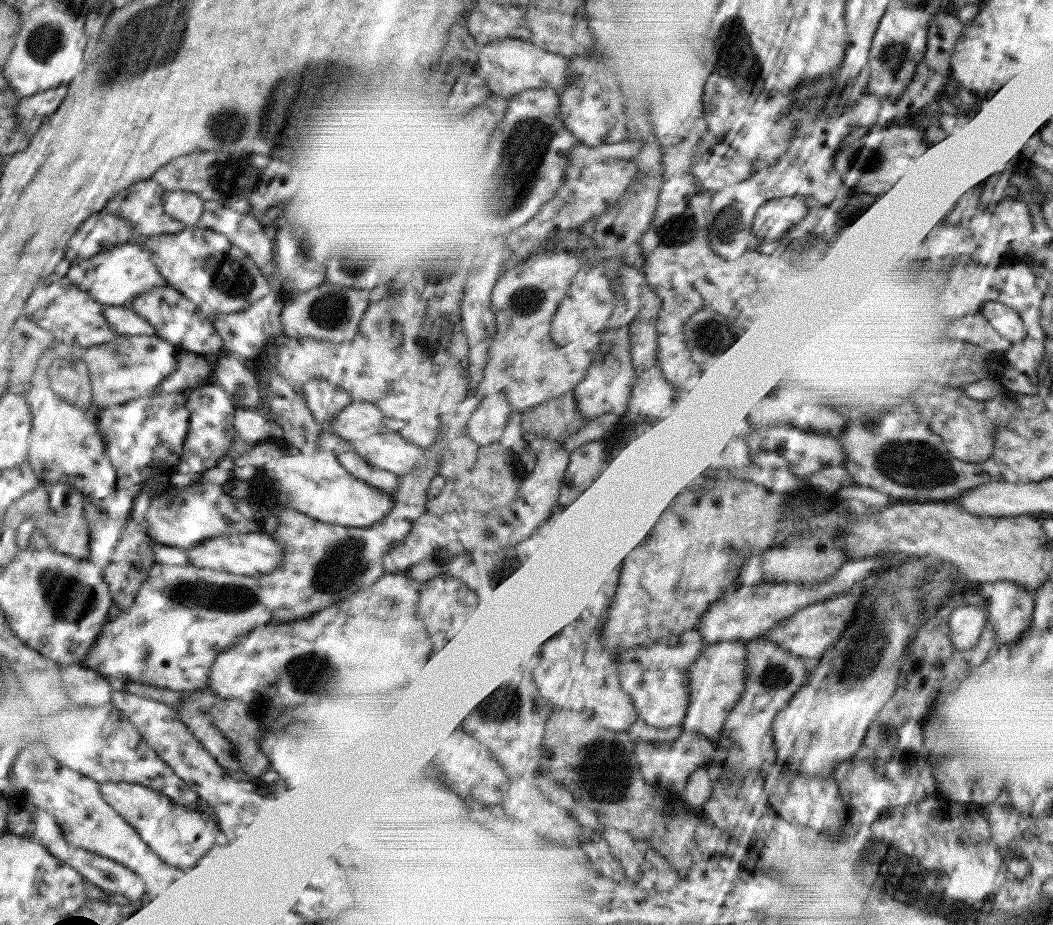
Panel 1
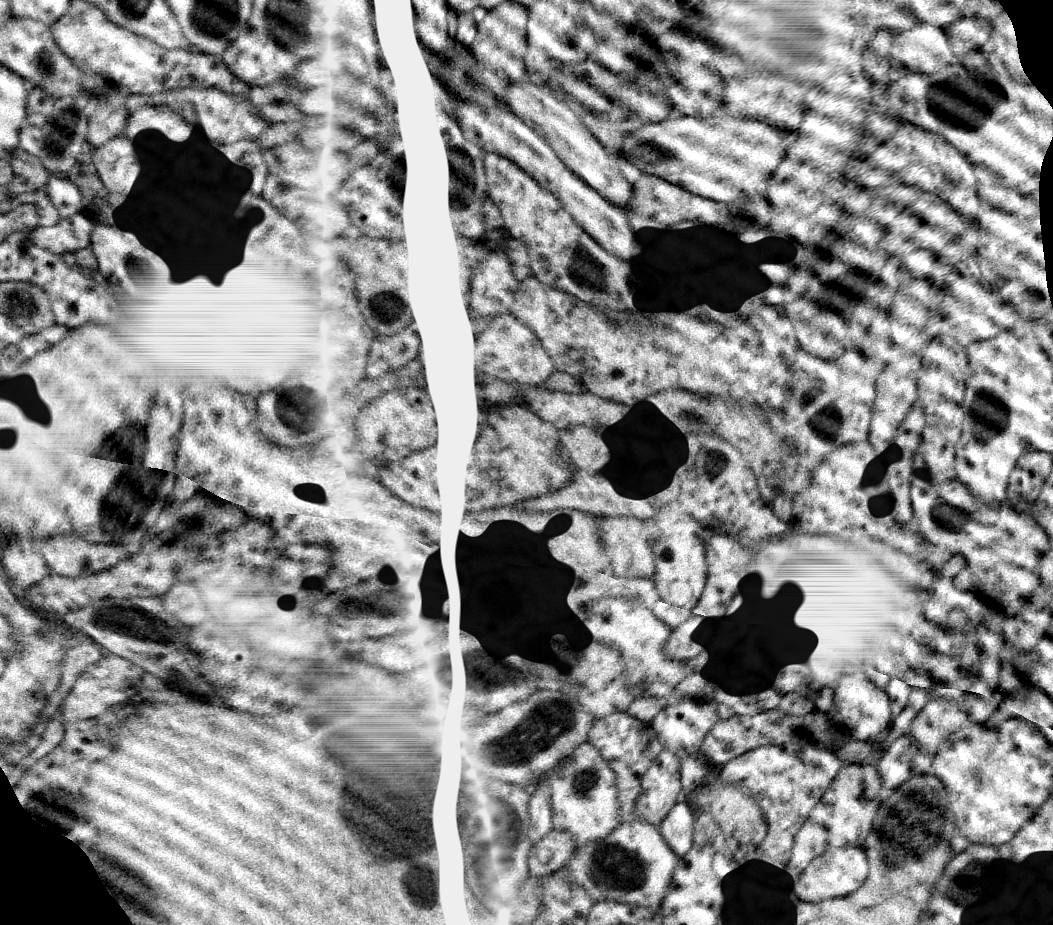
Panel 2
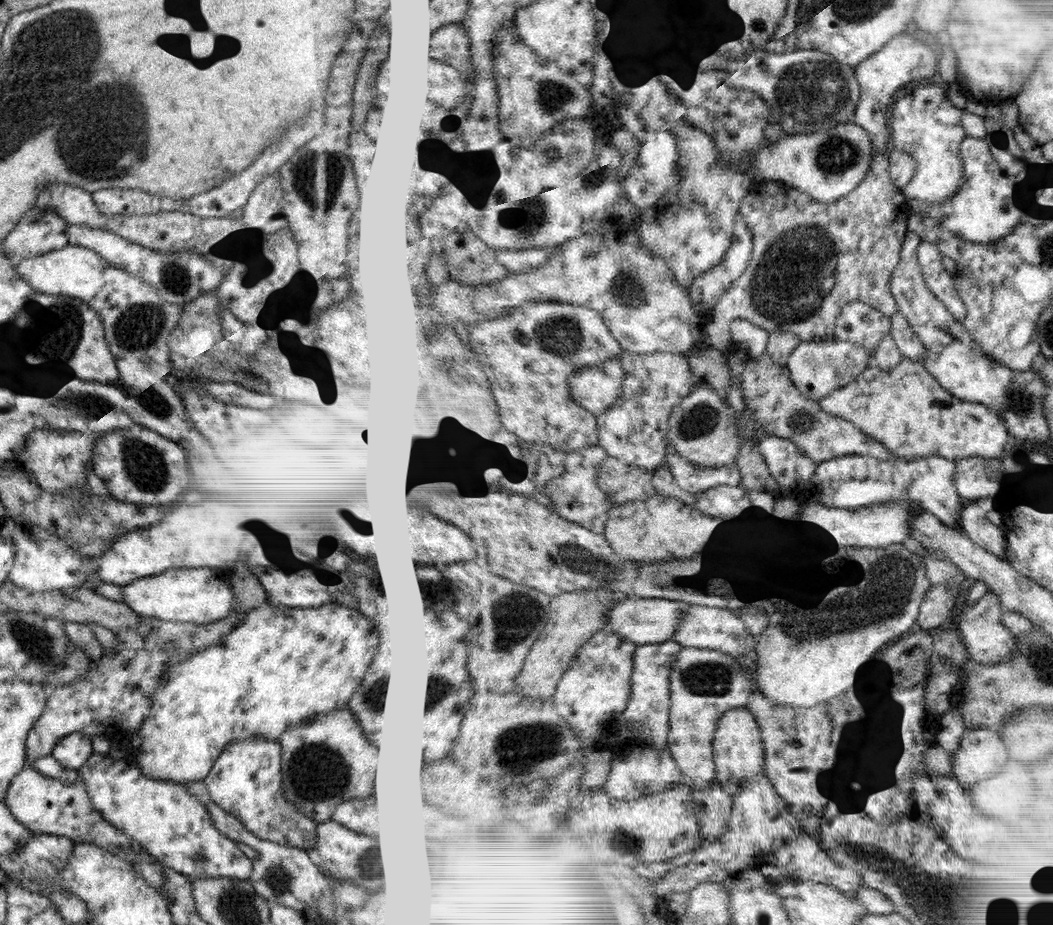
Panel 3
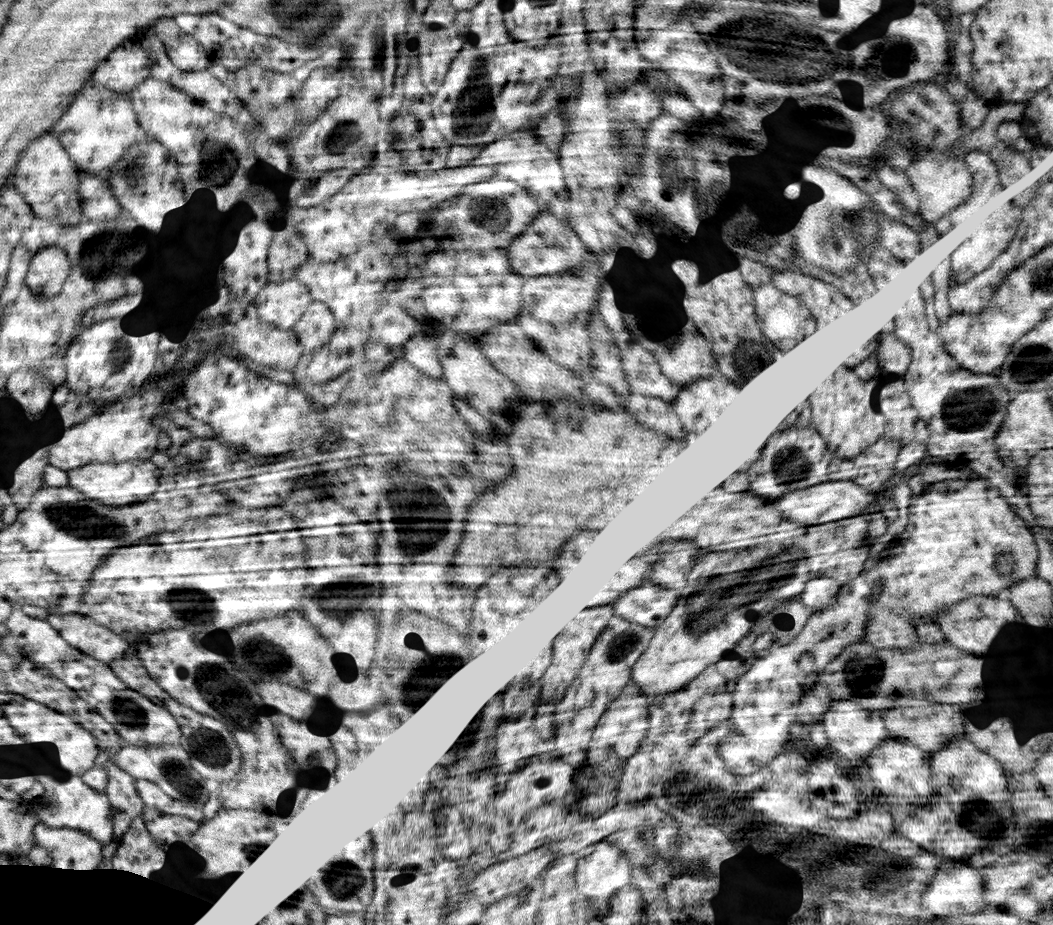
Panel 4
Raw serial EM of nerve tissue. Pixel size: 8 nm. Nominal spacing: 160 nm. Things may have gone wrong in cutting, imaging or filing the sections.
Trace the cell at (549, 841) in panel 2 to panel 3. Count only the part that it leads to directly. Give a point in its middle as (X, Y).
(76, 208)

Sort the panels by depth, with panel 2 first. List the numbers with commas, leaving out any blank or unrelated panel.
2, 1, 4, 3

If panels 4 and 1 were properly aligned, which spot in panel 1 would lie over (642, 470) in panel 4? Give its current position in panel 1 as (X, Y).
(753, 520)

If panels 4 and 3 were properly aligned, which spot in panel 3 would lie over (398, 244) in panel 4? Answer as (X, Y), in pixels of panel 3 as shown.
(464, 372)

